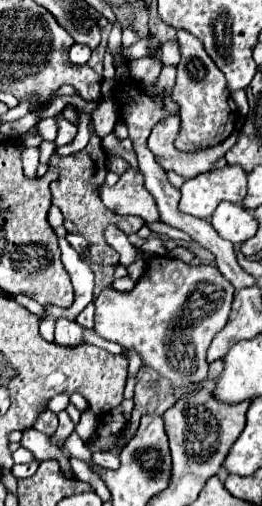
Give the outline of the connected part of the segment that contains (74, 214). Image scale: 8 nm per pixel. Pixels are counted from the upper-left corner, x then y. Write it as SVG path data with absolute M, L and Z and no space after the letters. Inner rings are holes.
M90 123L90 129L92 129L90 143L82 151L68 155L68 157L62 157L62 155L58 155L58 151L54 151L54 155L48 163L48 167L58 169L58 181L50 183L52 203L58 205L58 209L62 211L66 231L82 235L84 239L88 239L90 247L80 253L82 259L90 259L92 263L98 263L98 265L116 265L120 255L106 243L104 231L108 225L120 227L122 215L114 215L114 211L106 209L102 205L100 195L98 195L98 187L102 187L106 181L106 153L102 147L102 139L96 135L92 123ZM96 165L98 165L98 171L96 171Z

